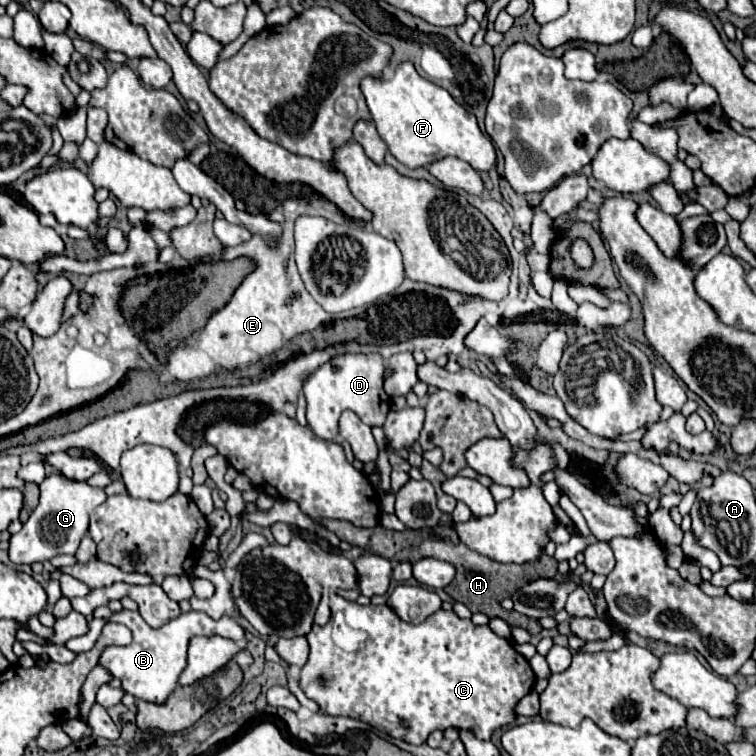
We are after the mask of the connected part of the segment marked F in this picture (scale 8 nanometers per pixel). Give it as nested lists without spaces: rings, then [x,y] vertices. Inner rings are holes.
[[[403,61],[393,73],[391,79],[365,77],[361,81],[361,93],[381,139],[395,159],[407,167],[425,167],[435,159],[453,155],[477,171],[489,171],[495,165],[497,155],[491,139],[479,129],[475,115],[465,111],[447,89],[423,79],[411,61]]]

